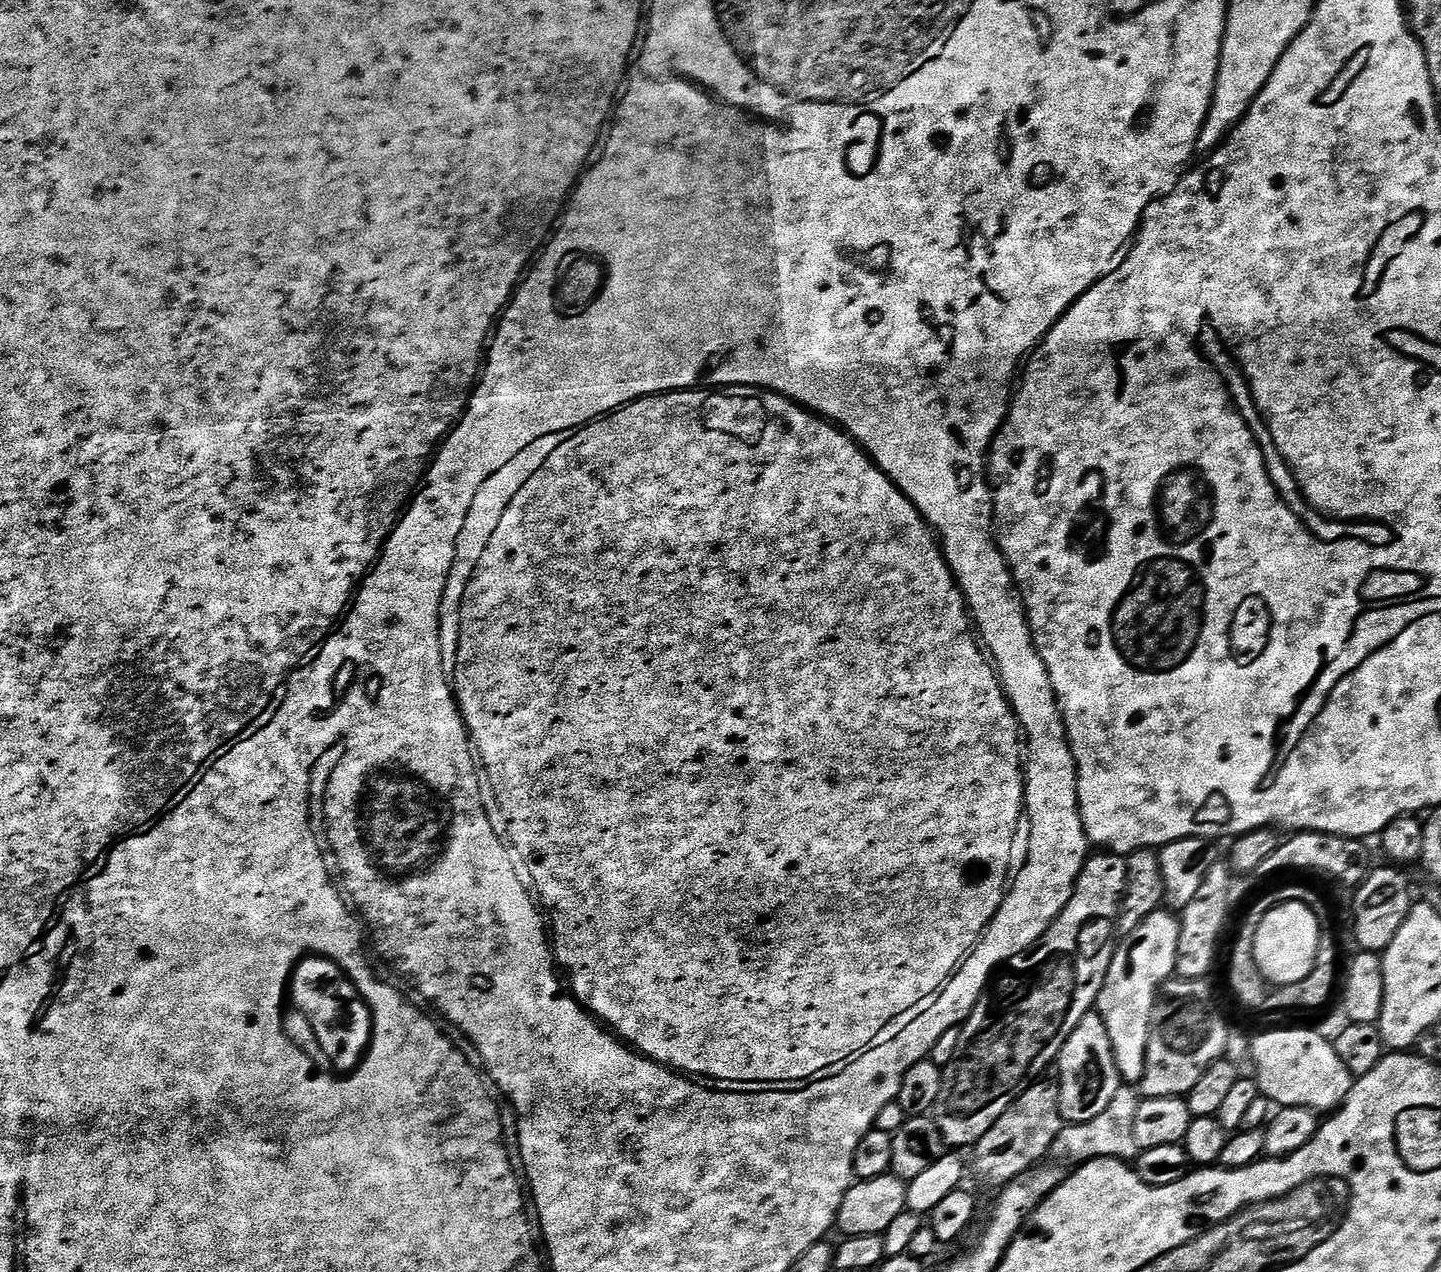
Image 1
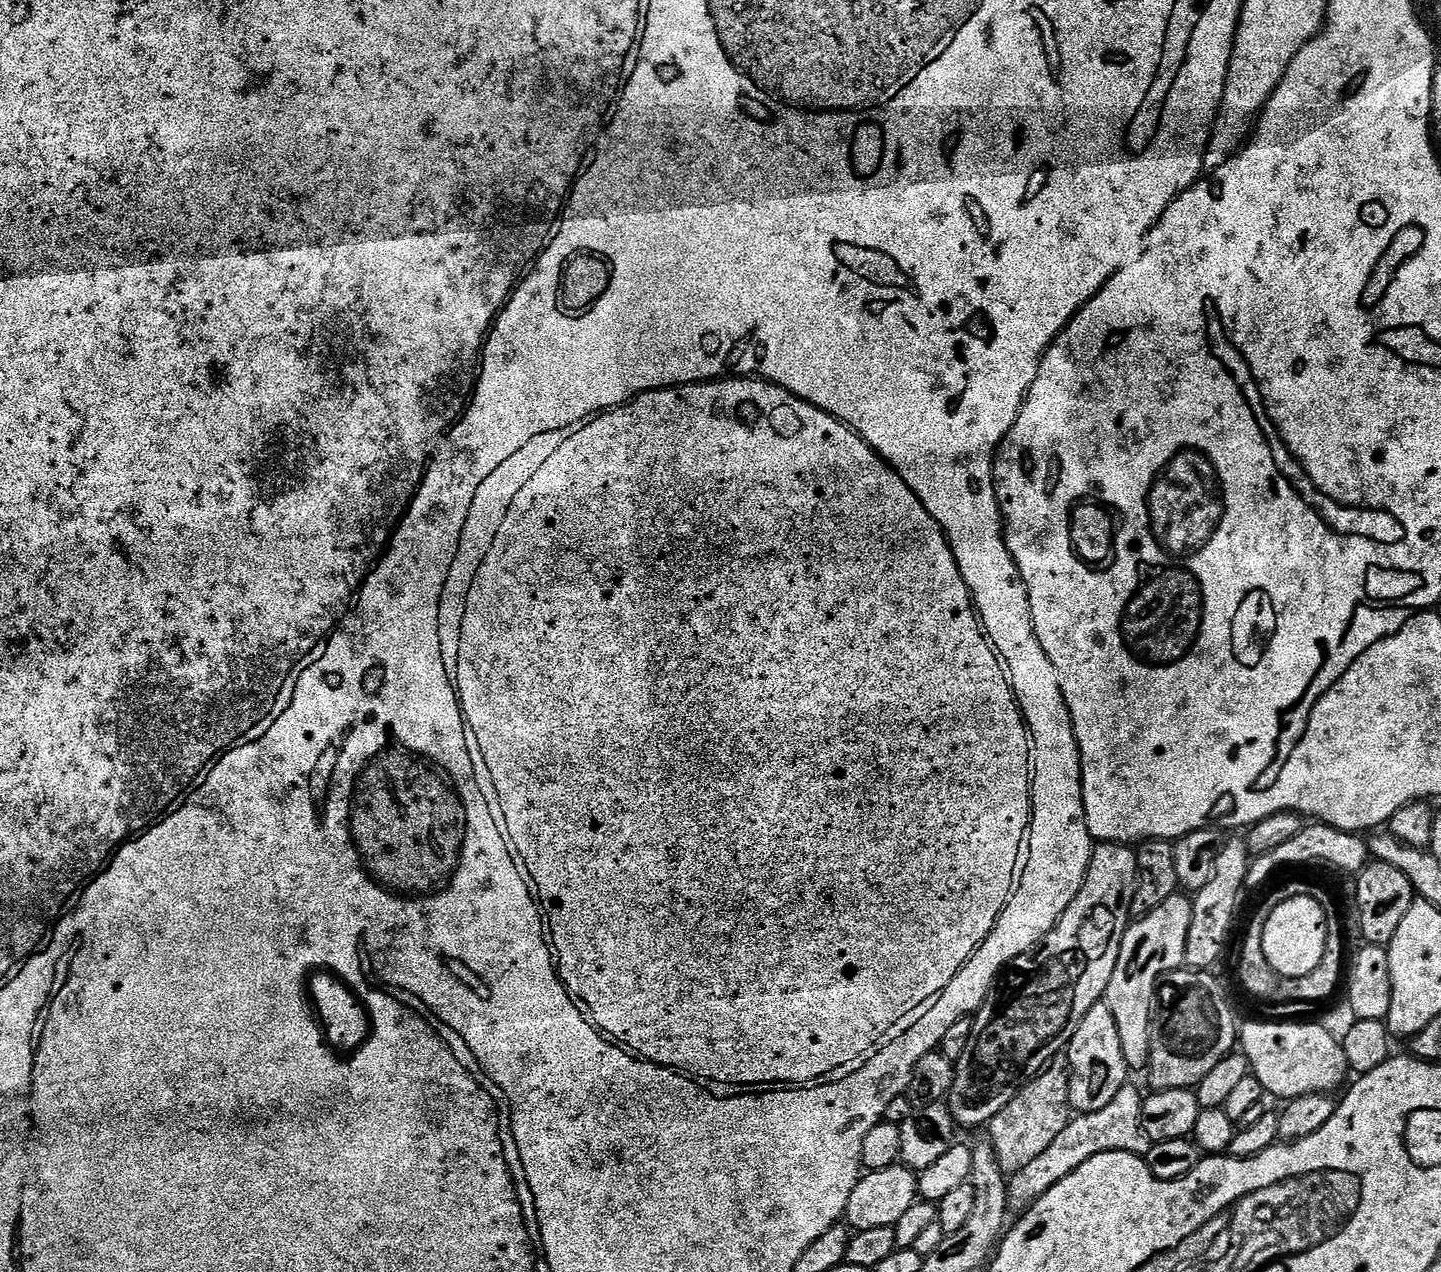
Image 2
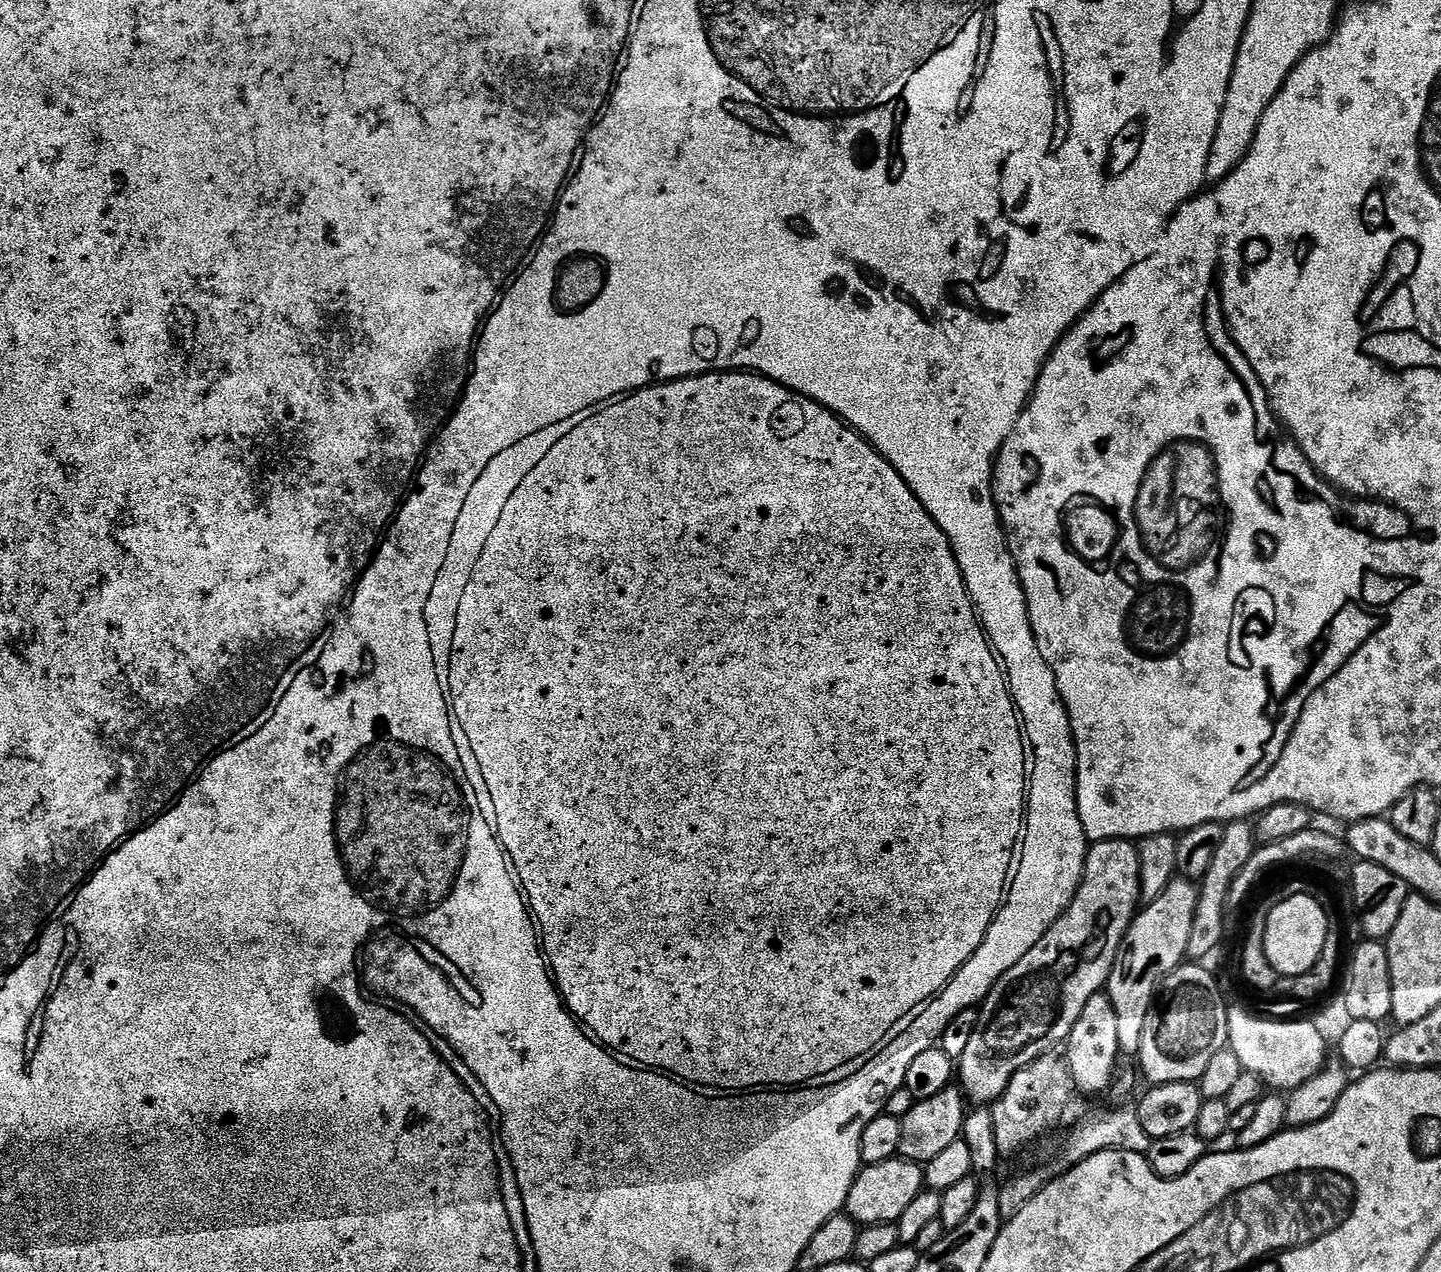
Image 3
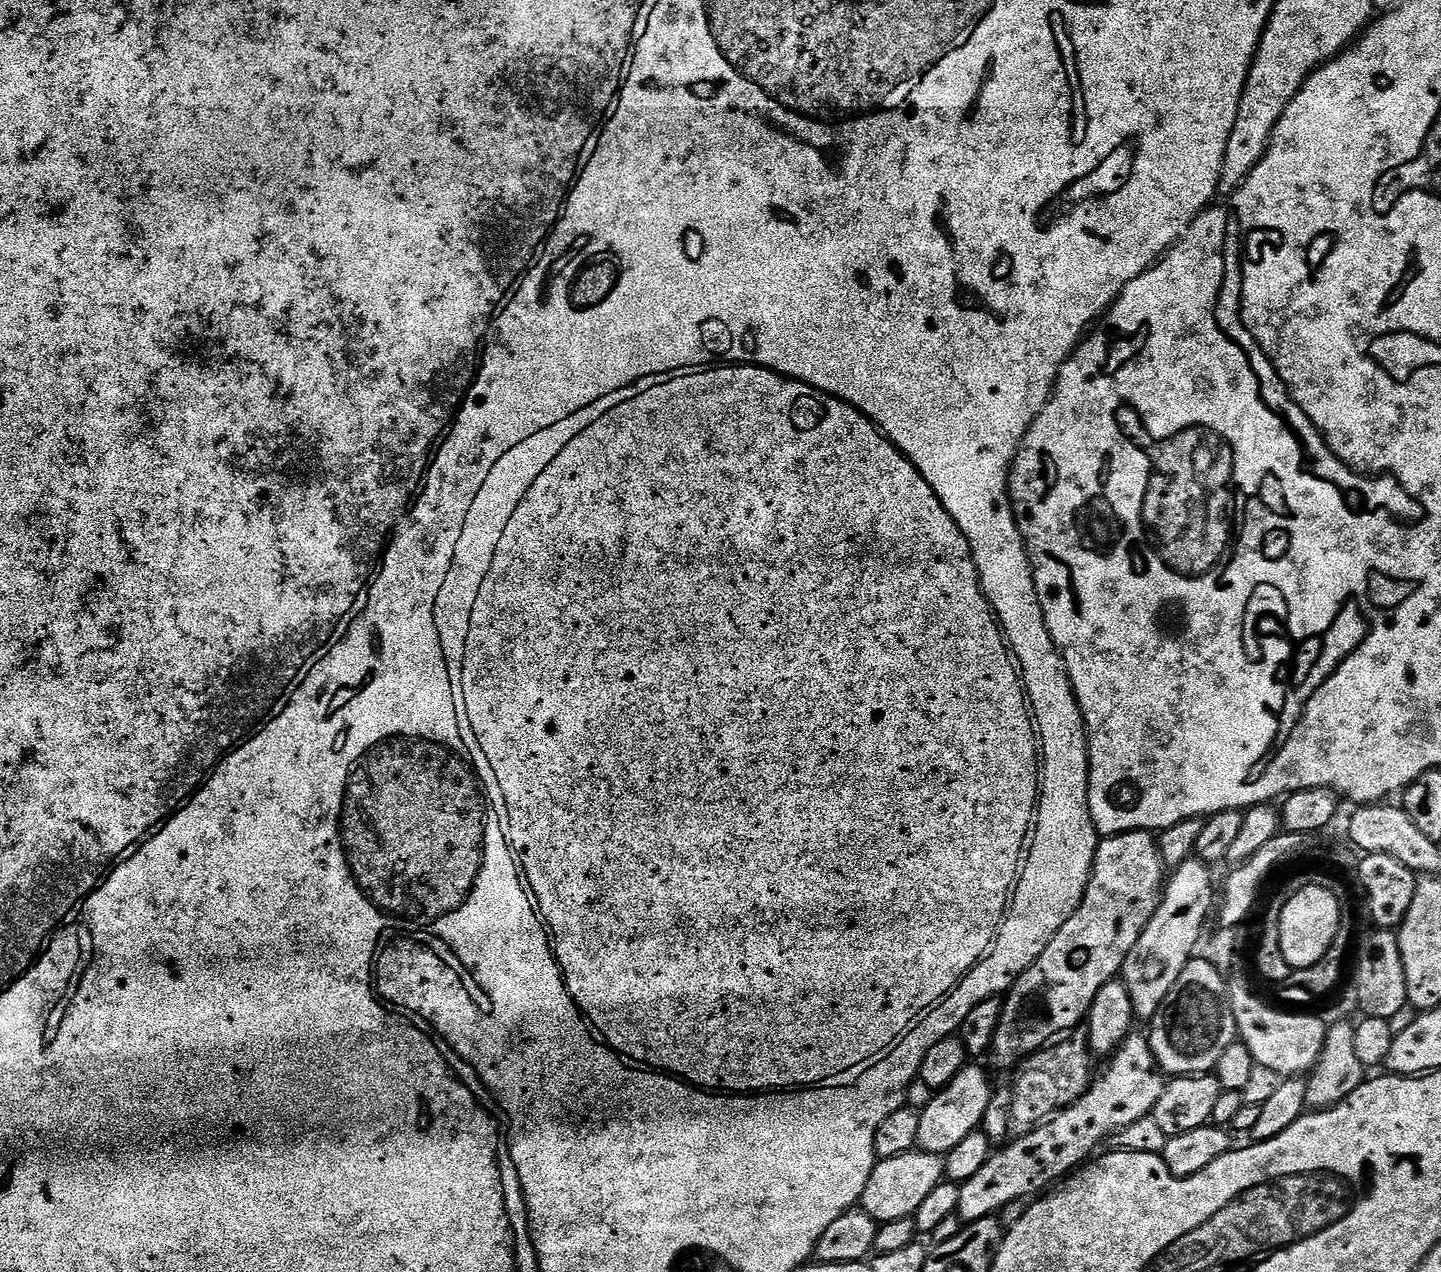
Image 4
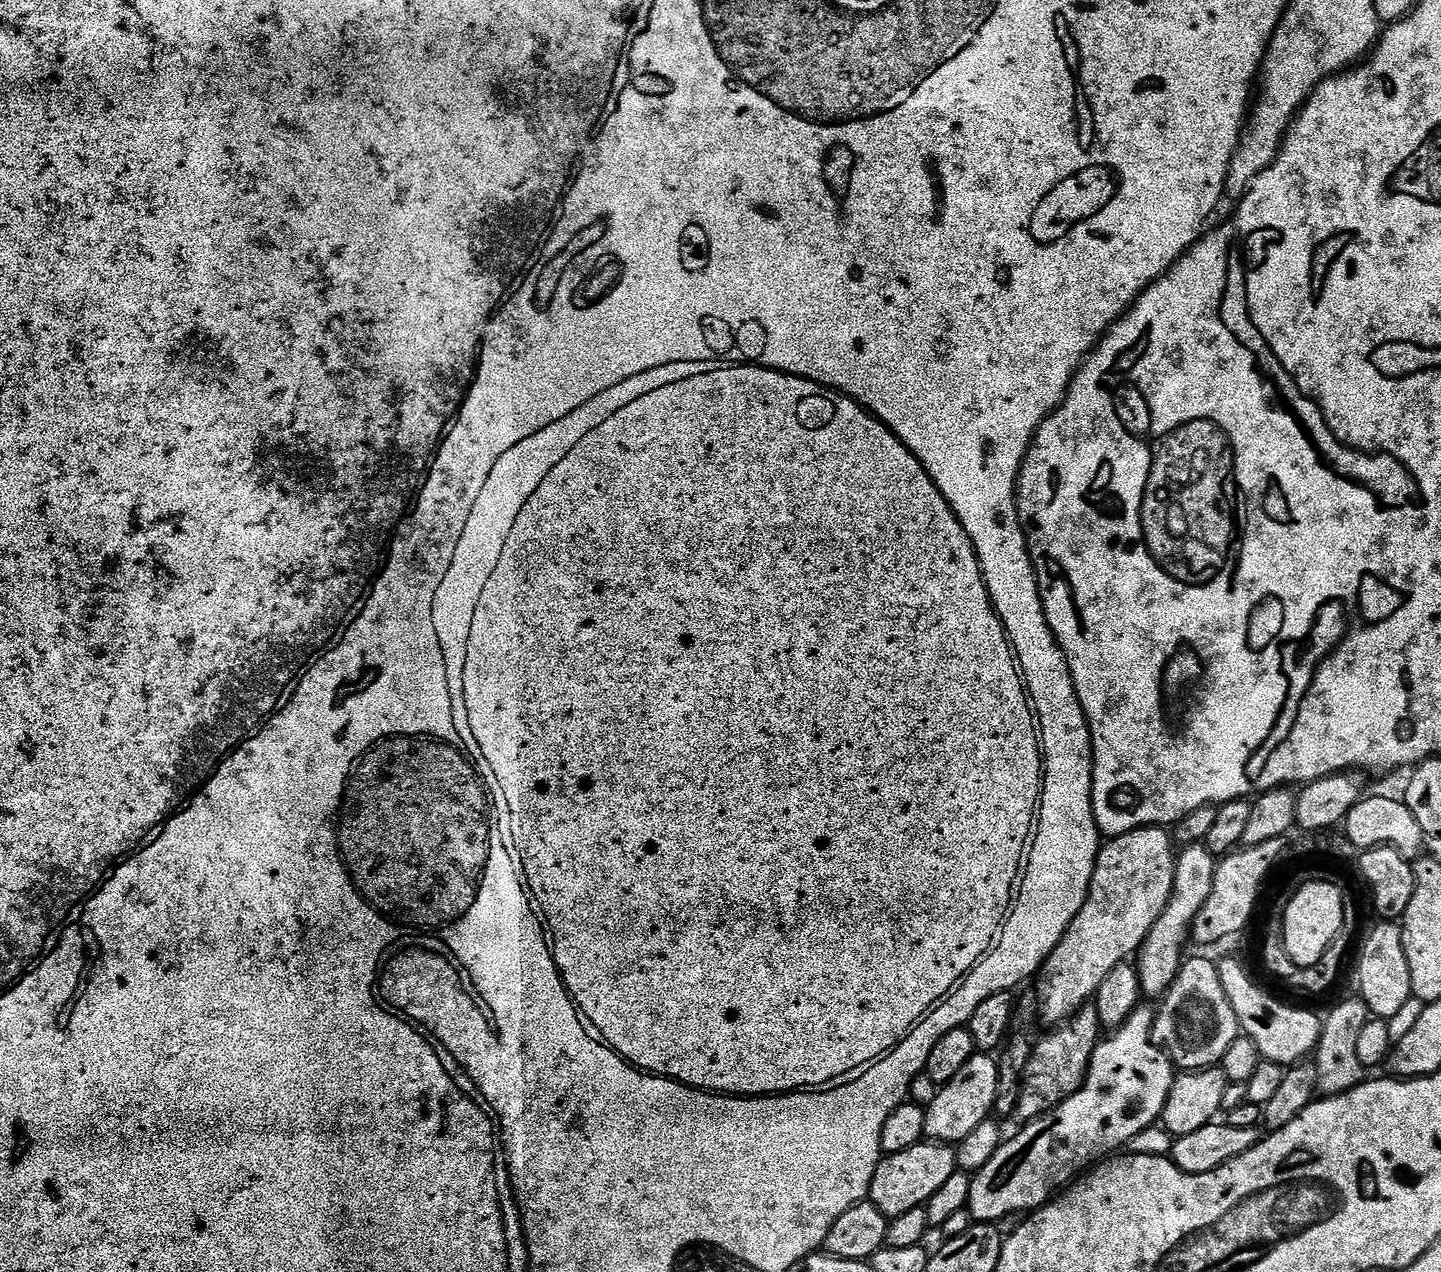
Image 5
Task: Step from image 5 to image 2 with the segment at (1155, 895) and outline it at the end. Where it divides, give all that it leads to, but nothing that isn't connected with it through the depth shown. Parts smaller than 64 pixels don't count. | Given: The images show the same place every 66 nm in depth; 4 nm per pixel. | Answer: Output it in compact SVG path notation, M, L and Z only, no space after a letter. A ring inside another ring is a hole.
M1100 842L1093 847L1084 885L1078 890L1074 902L1066 906L1059 922L1032 951L1024 952L1012 961L996 1013L992 1016L991 1003L988 1002L975 1013L972 1037L960 1059L955 1061L956 1077L946 1097L946 1107L957 1125L976 1128L992 1121L1011 1102L1017 1088L1024 1087L1067 1049L1086 1010L1105 999L1110 974L1114 974L1118 962L1120 943L1130 925L1136 876L1136 852L1129 845Z

